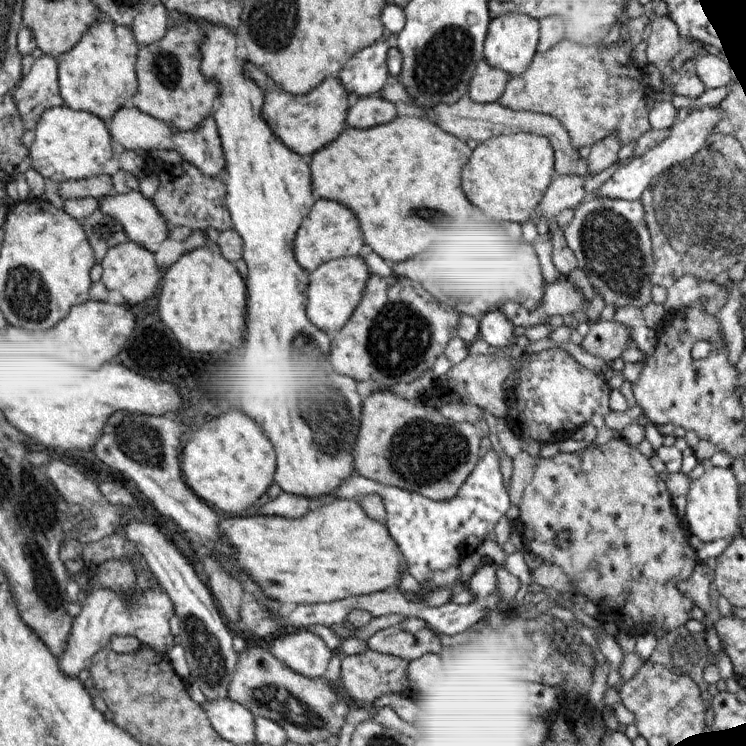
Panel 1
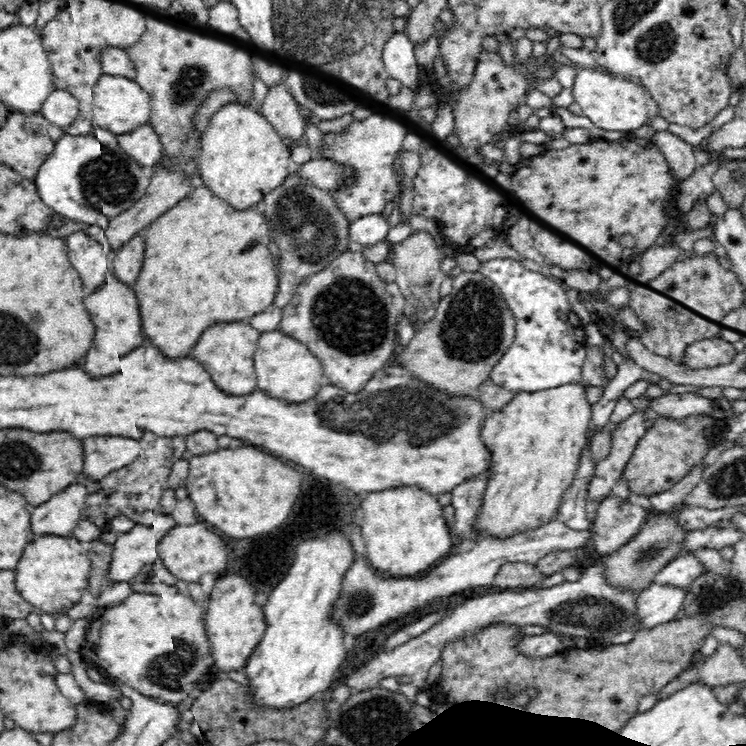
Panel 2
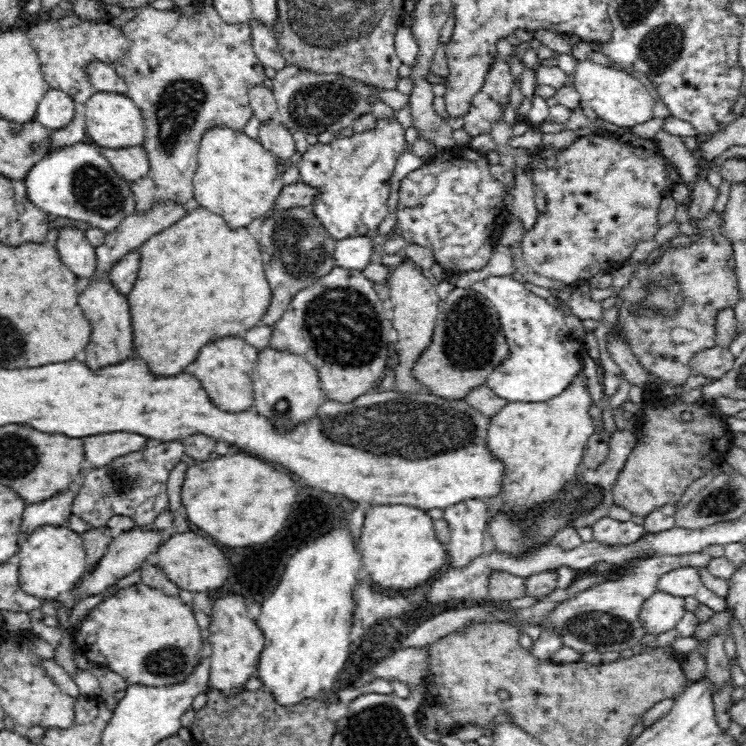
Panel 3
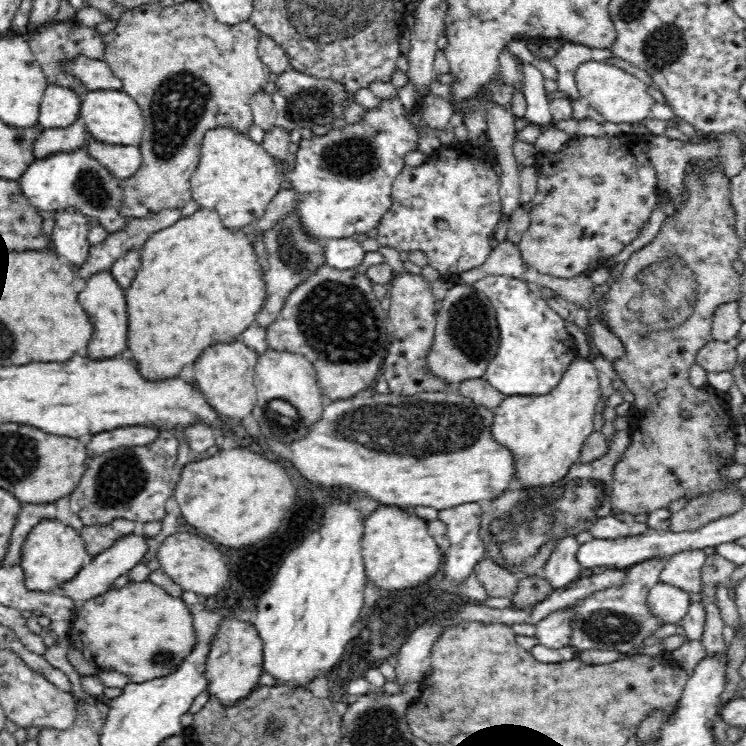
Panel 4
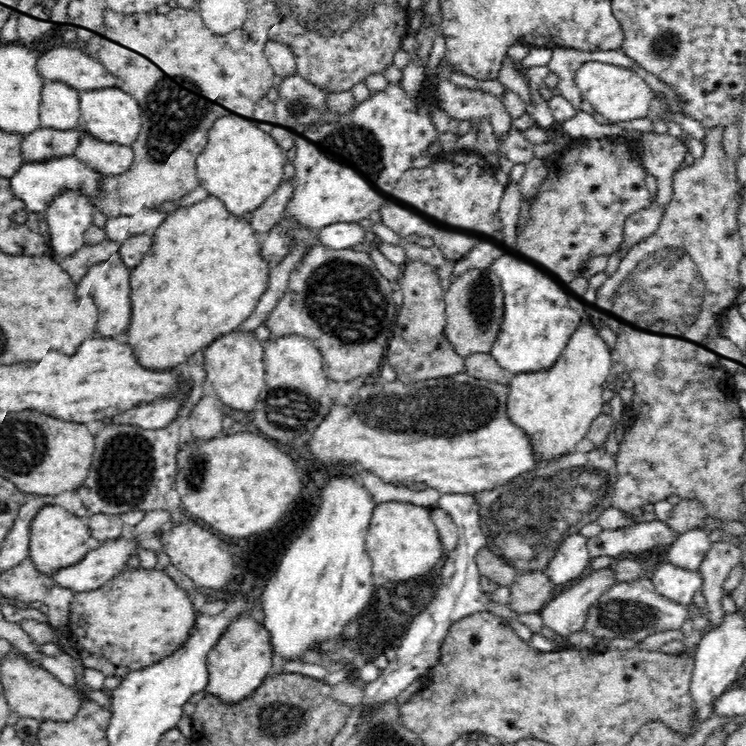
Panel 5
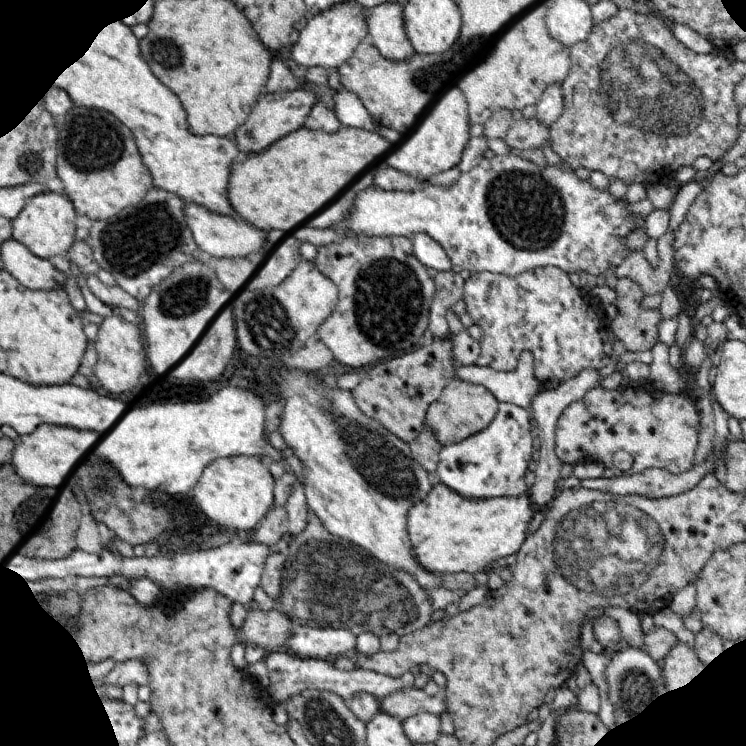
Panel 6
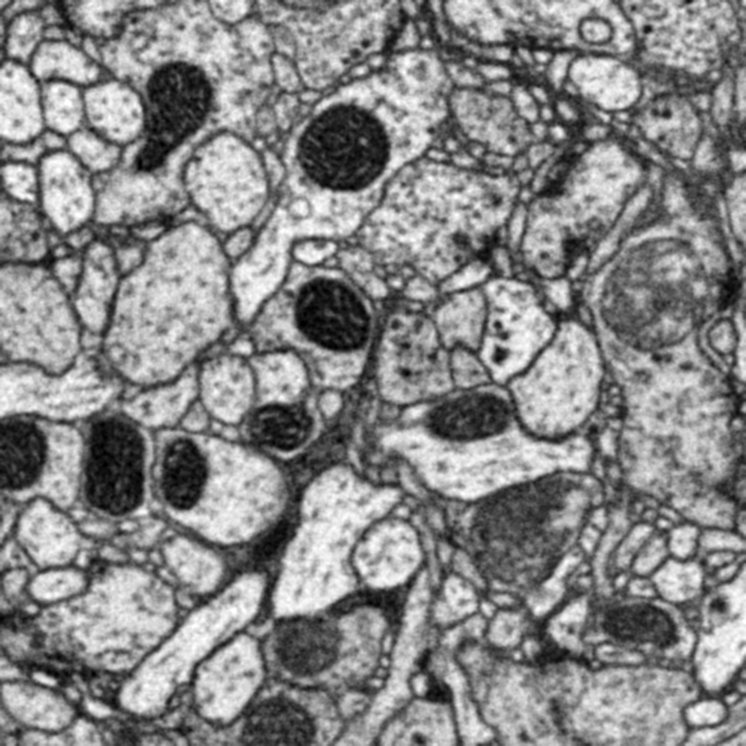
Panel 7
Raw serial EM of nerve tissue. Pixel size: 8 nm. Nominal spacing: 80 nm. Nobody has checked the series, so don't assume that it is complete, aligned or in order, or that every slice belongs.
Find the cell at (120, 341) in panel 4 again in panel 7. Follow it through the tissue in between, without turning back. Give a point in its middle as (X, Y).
(93, 301)

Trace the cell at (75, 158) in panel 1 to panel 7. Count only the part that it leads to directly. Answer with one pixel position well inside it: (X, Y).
(52, 540)

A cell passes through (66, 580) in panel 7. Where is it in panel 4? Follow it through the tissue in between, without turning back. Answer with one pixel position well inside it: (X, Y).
(96, 579)

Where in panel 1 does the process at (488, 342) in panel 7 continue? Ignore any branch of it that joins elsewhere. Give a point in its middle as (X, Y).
(433, 537)

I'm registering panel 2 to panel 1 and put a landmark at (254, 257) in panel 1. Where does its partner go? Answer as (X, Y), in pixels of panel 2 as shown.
(224, 429)

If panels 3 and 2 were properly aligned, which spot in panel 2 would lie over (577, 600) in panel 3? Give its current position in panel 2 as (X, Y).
(580, 585)

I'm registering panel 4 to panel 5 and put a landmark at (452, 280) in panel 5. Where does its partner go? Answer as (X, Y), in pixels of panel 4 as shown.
(441, 300)

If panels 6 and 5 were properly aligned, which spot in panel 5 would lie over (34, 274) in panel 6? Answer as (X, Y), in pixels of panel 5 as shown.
(88, 572)

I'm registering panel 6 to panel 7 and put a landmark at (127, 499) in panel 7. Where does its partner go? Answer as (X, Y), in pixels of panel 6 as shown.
(128, 261)

